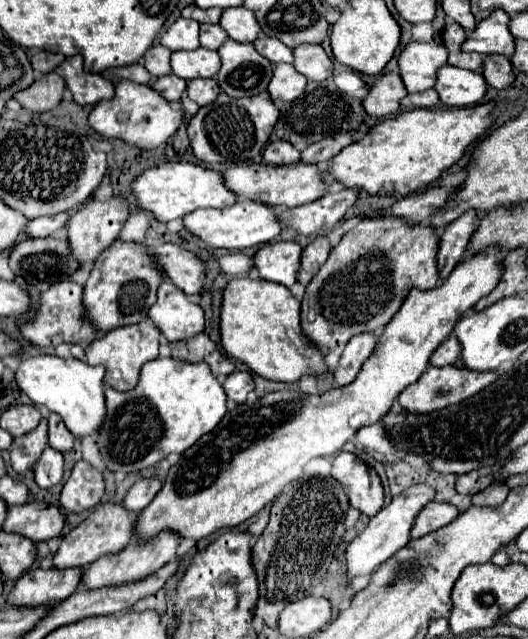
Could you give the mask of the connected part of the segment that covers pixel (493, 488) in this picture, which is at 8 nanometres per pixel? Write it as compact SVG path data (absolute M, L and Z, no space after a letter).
M492 483L483 491L472 496L473 505L496 507L505 501L509 488L505 483Z

